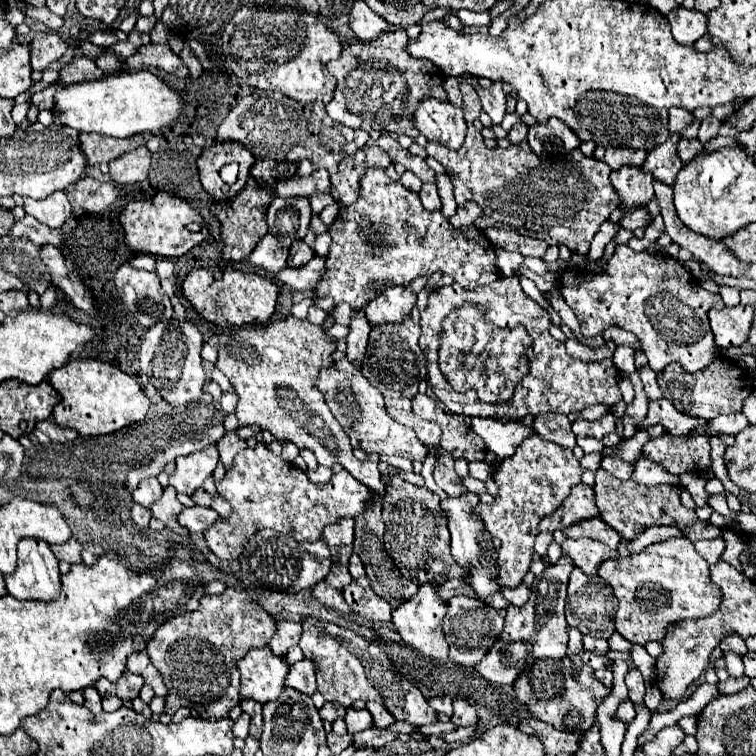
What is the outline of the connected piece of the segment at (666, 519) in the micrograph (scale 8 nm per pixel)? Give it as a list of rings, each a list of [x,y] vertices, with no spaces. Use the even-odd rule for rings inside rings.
[[[597,469],[597,479],[595,479],[595,497],[597,497],[597,507],[601,511],[601,519],[613,527],[621,537],[625,539],[635,539],[641,531],[645,531],[647,527],[653,527],[657,523],[669,523],[669,525],[677,525],[681,527],[683,535],[689,541],[701,541],[701,539],[715,539],[721,537],[721,529],[715,525],[709,525],[705,521],[699,521],[695,511],[685,509],[679,501],[679,487],[673,485],[655,485],[655,487],[647,487],[647,485],[639,485],[635,481],[623,481],[617,479],[615,475],[607,473],[605,469]]]

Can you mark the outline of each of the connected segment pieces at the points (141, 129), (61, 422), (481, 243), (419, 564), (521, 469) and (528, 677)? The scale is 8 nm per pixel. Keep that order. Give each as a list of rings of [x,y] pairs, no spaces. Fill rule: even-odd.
[[[125,71],[119,75],[105,75],[95,81],[81,81],[69,87],[61,87],[55,93],[55,111],[59,113],[59,123],[71,127],[79,133],[101,133],[107,137],[133,137],[137,133],[155,133],[177,121],[183,107],[183,93],[171,91],[159,77],[149,71]]]
[[[71,359],[65,367],[51,371],[49,383],[61,395],[61,403],[53,409],[55,423],[59,427],[75,429],[81,437],[109,435],[139,423],[145,419],[151,405],[149,397],[131,375],[95,359]]]
[[[367,169],[361,177],[359,199],[353,205],[339,209],[337,219],[329,225],[329,233],[333,241],[325,259],[327,271],[315,287],[315,293],[317,297],[333,297],[335,303],[349,303],[351,309],[361,309],[391,285],[409,285],[415,277],[433,275],[435,271],[459,277],[459,285],[465,289],[475,289],[499,279],[495,249],[479,229],[473,225],[467,229],[455,229],[441,211],[425,211],[419,195],[405,189],[399,181],[391,181],[383,169]]]
[[[399,477],[389,479],[385,487],[385,505],[383,505],[385,529],[385,549],[409,581],[423,583],[445,583],[453,577],[467,573],[461,565],[453,561],[449,549],[449,529],[445,513],[439,507],[439,495],[431,493],[427,487],[411,485]]]
[[[537,435],[527,437],[527,441],[519,445],[515,455],[503,459],[495,469],[493,481],[497,483],[497,495],[493,503],[479,503],[475,507],[475,515],[485,523],[485,529],[493,535],[493,539],[499,541],[495,581],[501,589],[513,589],[521,585],[531,565],[539,521],[551,515],[565,501],[565,497],[571,493],[571,487],[581,483],[581,473],[583,469],[569,447],[543,441]]]
[[[539,659],[533,665],[529,665],[519,679],[513,685],[515,695],[527,703],[529,711],[545,721],[555,725],[557,729],[571,731],[571,733],[581,733],[581,727],[587,727],[587,723],[595,723],[595,713],[599,703],[609,695],[609,687],[605,687],[601,681],[595,679],[593,669],[585,665],[579,673],[579,677],[571,677],[567,671],[563,671],[561,661],[551,661],[551,659]],[[577,727],[577,731],[573,731]]]

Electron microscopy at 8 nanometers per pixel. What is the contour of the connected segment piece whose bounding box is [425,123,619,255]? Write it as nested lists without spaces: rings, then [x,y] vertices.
[[[467,123],[467,135],[463,145],[457,151],[451,151],[447,147],[439,147],[435,141],[427,141],[425,151],[429,157],[435,157],[443,167],[449,179],[453,181],[453,195],[457,205],[461,205],[461,197],[473,199],[483,209],[483,215],[495,221],[497,225],[519,229],[519,233],[529,237],[551,237],[563,245],[567,245],[573,253],[585,255],[589,253],[589,241],[593,241],[595,233],[599,231],[601,223],[609,219],[611,211],[619,207],[619,195],[615,189],[611,189],[609,173],[611,167],[595,157],[585,157],[579,149],[567,153],[567,157],[547,159],[537,157],[533,149],[527,145],[527,141],[521,141],[517,145],[509,147],[487,147],[481,139],[481,133],[473,127],[473,123]]]

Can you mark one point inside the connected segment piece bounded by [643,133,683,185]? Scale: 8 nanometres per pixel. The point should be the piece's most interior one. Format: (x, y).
(663, 163)

